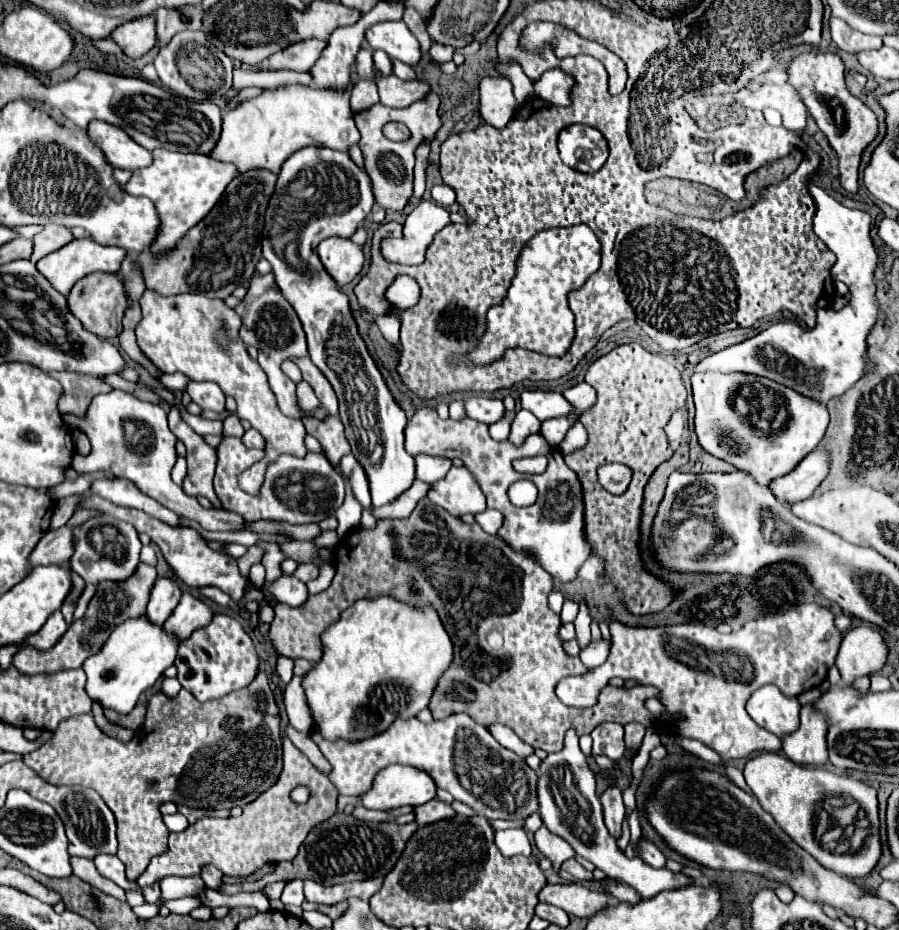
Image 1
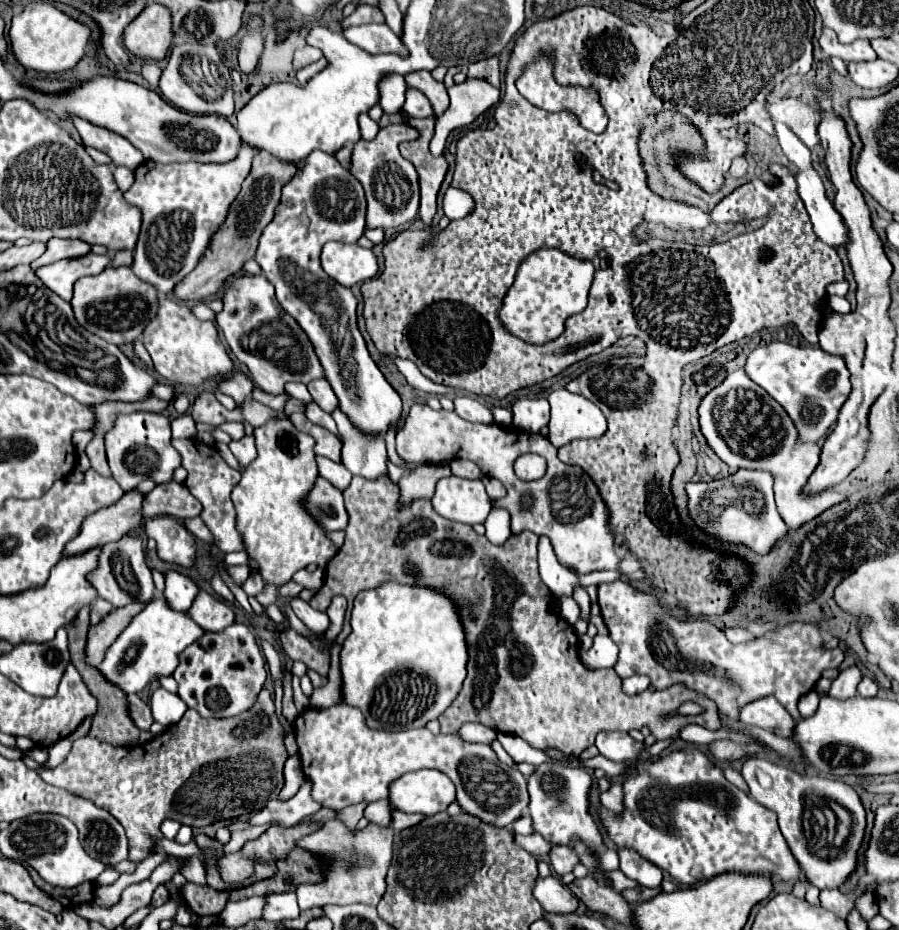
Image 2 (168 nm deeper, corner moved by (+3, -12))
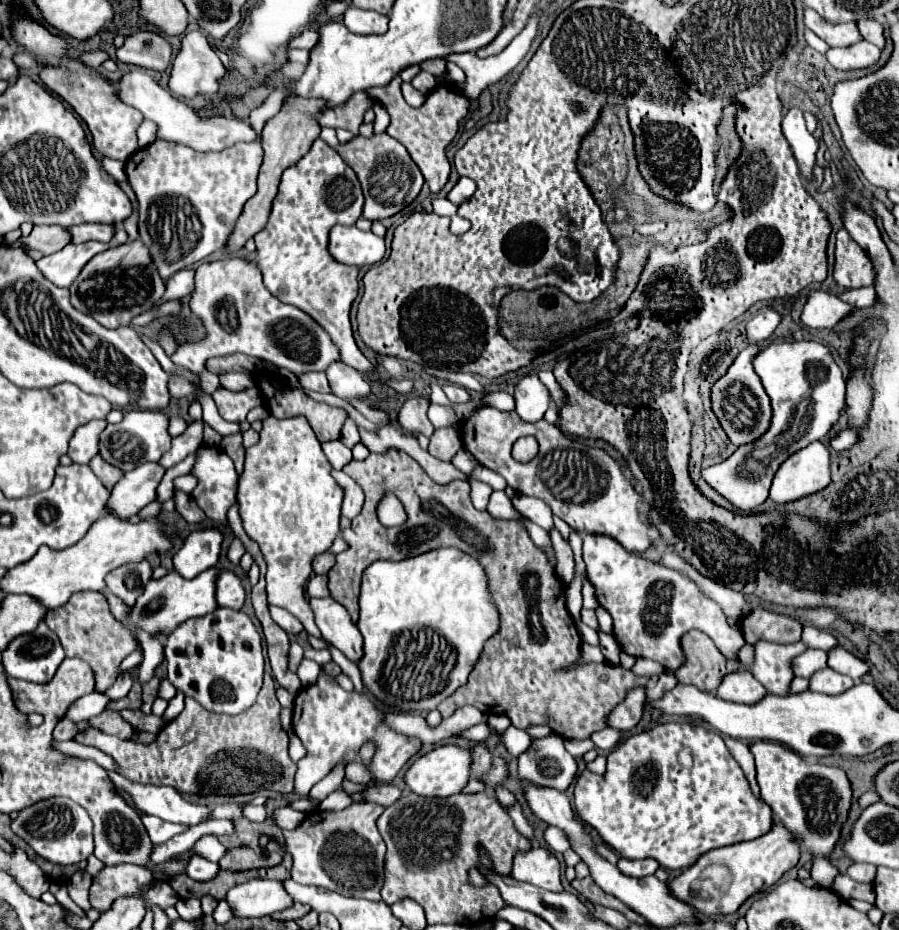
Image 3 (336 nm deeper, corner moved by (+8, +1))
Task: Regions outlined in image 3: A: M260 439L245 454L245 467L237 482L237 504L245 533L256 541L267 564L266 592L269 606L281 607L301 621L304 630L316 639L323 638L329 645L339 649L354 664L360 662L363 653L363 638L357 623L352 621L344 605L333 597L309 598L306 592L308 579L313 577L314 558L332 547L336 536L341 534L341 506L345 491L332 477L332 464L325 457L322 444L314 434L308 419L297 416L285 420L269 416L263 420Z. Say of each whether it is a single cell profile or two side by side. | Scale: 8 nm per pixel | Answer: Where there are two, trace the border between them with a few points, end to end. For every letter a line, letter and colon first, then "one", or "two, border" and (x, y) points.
A: two, border (309, 598), (308, 601), (314, 615), (315, 625), (322, 637)

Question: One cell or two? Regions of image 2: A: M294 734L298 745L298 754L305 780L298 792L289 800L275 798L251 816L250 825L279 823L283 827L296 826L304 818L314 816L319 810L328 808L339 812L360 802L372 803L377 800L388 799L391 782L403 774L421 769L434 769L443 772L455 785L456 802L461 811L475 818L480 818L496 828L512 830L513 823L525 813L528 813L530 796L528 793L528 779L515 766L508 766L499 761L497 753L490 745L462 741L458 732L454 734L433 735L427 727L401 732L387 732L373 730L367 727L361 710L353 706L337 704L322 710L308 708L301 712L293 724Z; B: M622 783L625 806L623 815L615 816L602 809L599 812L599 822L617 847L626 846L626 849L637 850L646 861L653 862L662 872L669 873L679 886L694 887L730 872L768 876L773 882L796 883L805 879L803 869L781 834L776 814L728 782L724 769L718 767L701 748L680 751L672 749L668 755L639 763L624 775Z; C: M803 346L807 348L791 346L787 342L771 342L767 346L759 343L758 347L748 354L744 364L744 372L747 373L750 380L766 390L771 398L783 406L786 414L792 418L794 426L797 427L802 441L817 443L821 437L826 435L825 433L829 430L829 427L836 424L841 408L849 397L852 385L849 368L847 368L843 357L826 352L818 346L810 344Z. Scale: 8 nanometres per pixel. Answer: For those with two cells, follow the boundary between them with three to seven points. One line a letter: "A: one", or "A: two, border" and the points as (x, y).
A: two, border (305, 776), (311, 783), (310, 795), (322, 806)
B: one
C: one

